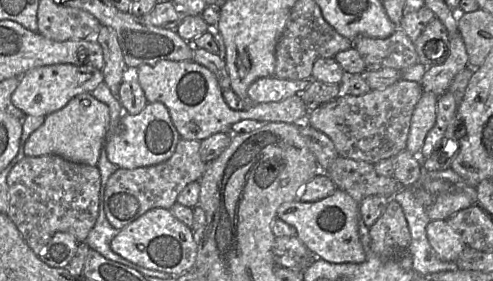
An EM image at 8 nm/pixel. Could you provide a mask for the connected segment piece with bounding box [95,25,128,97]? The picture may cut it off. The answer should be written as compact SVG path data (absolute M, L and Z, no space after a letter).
M101 26L99 32L95 36L95 40L100 44L103 50L105 60L102 69L104 83L110 88L113 95L116 97L128 66L124 61L118 39L108 26Z

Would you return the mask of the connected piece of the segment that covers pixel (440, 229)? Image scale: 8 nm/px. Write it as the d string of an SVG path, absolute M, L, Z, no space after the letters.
M433 220L426 226L427 240L435 255L443 262L456 262L467 247L447 220Z

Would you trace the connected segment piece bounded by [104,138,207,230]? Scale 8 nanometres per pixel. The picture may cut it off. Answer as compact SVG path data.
M181 138L173 155L162 163L135 169L117 168L104 189L104 210L108 221L120 230L151 209L170 209L189 183L200 180L206 167L200 156L200 142Z

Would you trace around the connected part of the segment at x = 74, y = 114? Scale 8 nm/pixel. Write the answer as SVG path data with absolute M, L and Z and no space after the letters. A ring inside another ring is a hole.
M82 93L72 98L63 108L46 115L42 125L28 137L23 151L27 157L54 154L70 162L96 166L108 125L108 106L91 93Z

